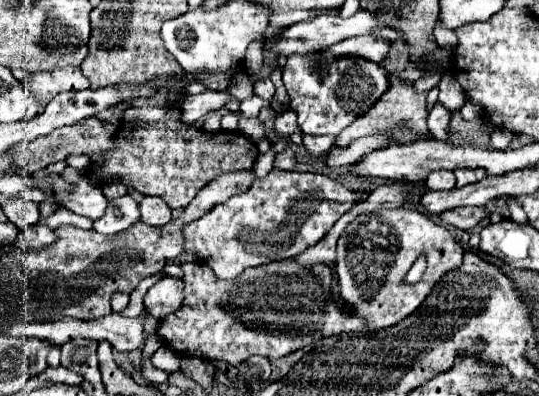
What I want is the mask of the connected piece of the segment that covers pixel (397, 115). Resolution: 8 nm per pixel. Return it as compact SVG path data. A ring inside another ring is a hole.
M394 75L388 77L390 81L390 89L386 89L386 93L362 115L362 117L356 117L356 121L352 121L338 137L336 137L336 143L338 147L346 147L348 143L352 143L354 139L362 137L362 135L370 135L370 133L376 133L376 131L390 131L392 133L392 139L396 143L410 143L414 139L414 135L410 133L402 133L396 129L396 125L400 121L406 121L414 133L428 133L426 131L426 117L428 117L428 109L426 109L426 93L416 93L414 89L414 83L408 83L408 81L402 81L402 79L396 79Z

